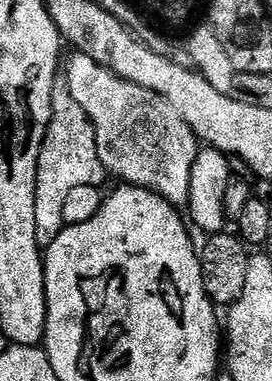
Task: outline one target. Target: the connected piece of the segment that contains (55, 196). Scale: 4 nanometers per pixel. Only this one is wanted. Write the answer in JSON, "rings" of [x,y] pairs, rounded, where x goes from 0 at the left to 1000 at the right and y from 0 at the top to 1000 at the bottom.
{"rings":[[[235,218],[195,226],[195,297],[158,383],[143,404],[136,475],[129,478],[129,625],[136,638],[176,646],[246,591],[232,583],[232,541],[276,488],[375,480],[393,454],[364,415],[342,323],[305,299],[305,283],[261,257]]]}

